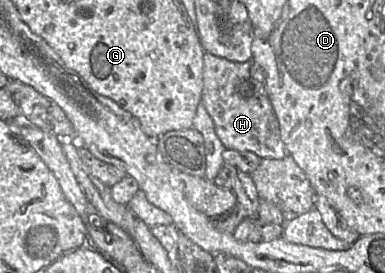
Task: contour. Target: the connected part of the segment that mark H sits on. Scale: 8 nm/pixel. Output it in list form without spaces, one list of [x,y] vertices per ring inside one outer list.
[[[206,51],[204,52],[204,55],[203,55],[203,62],[204,62],[203,90],[202,90],[202,96],[201,96],[201,104],[204,105],[208,114],[212,118],[214,122],[215,132],[217,136],[219,137],[219,139],[221,140],[221,142],[223,143],[224,147],[226,149],[237,150],[237,151],[251,151],[255,153],[257,156],[259,156],[260,158],[281,159],[286,157],[288,155],[288,152],[285,148],[284,142],[281,139],[279,121],[273,110],[268,94],[266,92],[265,78],[260,67],[253,61],[252,58],[246,62],[234,62],[222,57],[218,57]]]

